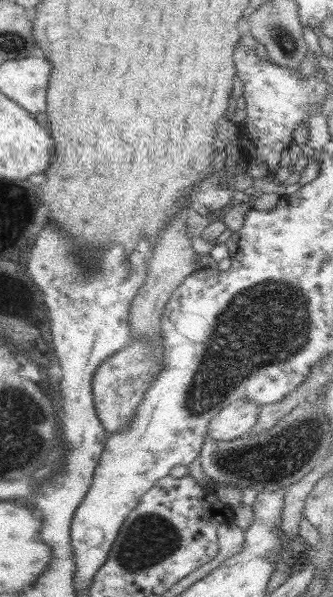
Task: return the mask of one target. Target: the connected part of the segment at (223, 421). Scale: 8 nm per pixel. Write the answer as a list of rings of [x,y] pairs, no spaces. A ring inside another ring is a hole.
[[[239,399],[223,407],[209,424],[208,436],[215,440],[233,440],[257,425],[260,406],[249,399]]]

